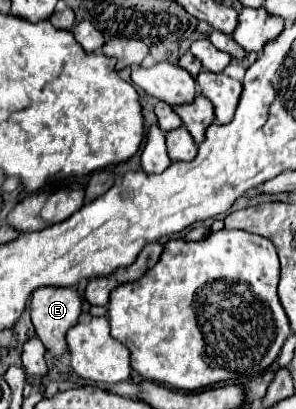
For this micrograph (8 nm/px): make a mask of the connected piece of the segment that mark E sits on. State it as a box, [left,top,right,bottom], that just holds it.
[30,288,82,358]

